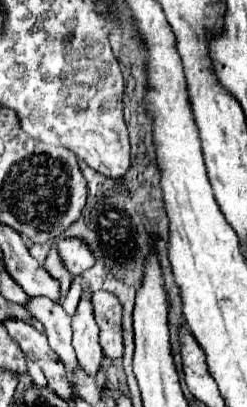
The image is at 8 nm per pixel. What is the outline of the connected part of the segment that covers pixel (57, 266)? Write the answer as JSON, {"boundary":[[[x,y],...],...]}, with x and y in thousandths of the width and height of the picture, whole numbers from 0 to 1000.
{"boundary":[[[231,607],[206,612],[206,622],[198,622],[190,641],[182,641],[182,661],[190,661],[190,671],[198,671],[215,686],[231,686],[231,690],[247,695],[247,735],[231,740],[231,744],[247,744],[247,740],[271,730],[271,720],[279,720],[279,705],[287,705],[296,681],[279,676],[279,666],[263,666],[263,656],[255,656],[239,627],[231,627]]]}

